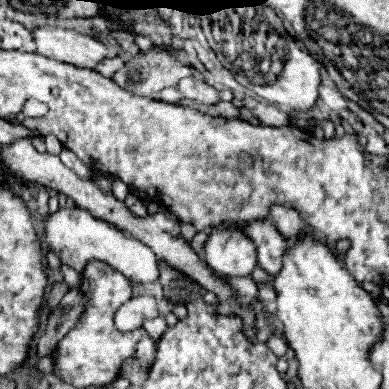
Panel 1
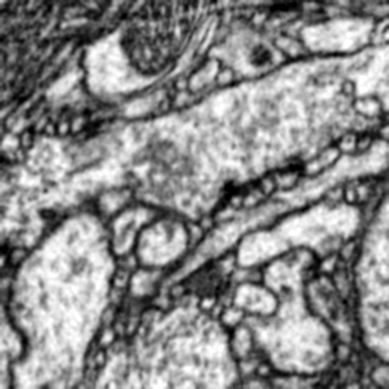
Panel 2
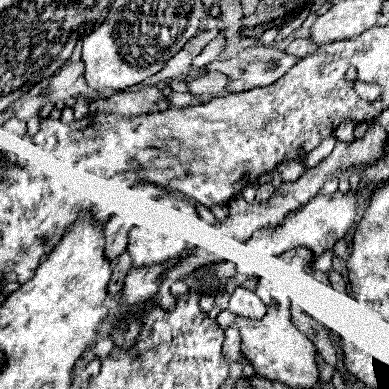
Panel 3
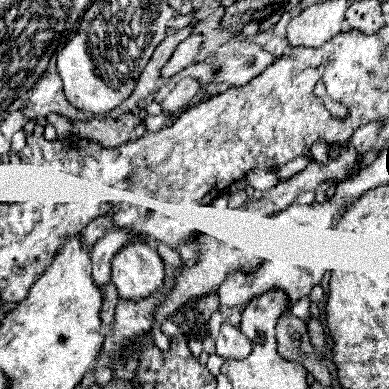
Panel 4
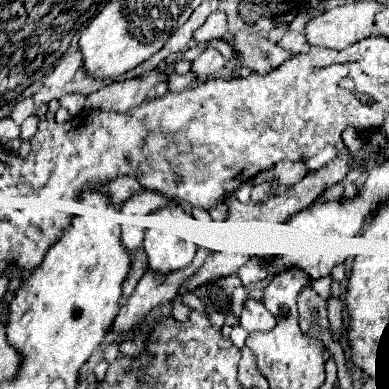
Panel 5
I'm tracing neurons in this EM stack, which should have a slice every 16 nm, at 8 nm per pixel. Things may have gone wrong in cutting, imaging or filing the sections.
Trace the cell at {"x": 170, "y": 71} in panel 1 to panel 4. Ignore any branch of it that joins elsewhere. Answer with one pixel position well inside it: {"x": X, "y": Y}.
{"x": 239, "y": 63}

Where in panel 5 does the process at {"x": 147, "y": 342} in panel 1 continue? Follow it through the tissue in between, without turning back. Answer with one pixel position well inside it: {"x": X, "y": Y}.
{"x": 249, "y": 377}

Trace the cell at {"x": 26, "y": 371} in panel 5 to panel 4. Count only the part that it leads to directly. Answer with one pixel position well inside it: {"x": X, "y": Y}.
{"x": 47, "y": 340}

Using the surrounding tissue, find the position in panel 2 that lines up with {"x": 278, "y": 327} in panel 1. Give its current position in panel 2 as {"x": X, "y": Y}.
{"x": 106, "y": 318}

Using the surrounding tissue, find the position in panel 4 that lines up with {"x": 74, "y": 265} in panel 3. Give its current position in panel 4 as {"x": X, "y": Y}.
{"x": 66, "y": 288}

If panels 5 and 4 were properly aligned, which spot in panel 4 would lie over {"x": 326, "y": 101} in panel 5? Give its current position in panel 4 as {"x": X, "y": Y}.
{"x": 299, "y": 112}

